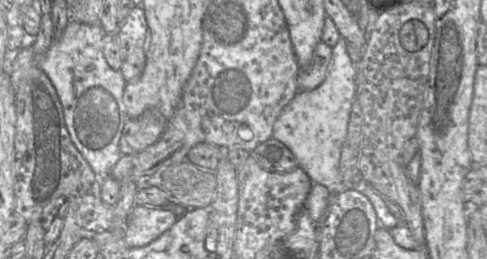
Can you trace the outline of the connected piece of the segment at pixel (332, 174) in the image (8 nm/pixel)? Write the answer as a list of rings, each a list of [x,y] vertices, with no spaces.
[[[341,36],[332,48],[332,56],[324,81],[310,91],[298,91],[282,109],[273,125],[272,138],[284,143],[295,155],[298,166],[314,184],[321,184],[332,193],[338,194],[354,189],[369,198],[380,226],[391,229],[399,224],[389,211],[386,199],[370,184],[361,179],[345,185],[339,172],[340,156],[348,130],[353,100],[356,99],[356,70],[347,52],[347,41]]]

